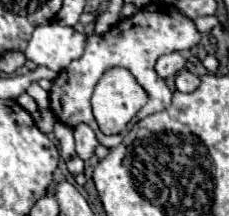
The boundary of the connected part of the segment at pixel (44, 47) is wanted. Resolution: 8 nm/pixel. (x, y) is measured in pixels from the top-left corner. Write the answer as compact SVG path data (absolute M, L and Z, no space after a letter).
M56 22L38 26L28 42L26 58L38 66L46 66L54 72L62 72L72 60L84 54L88 36L74 28L60 26Z

